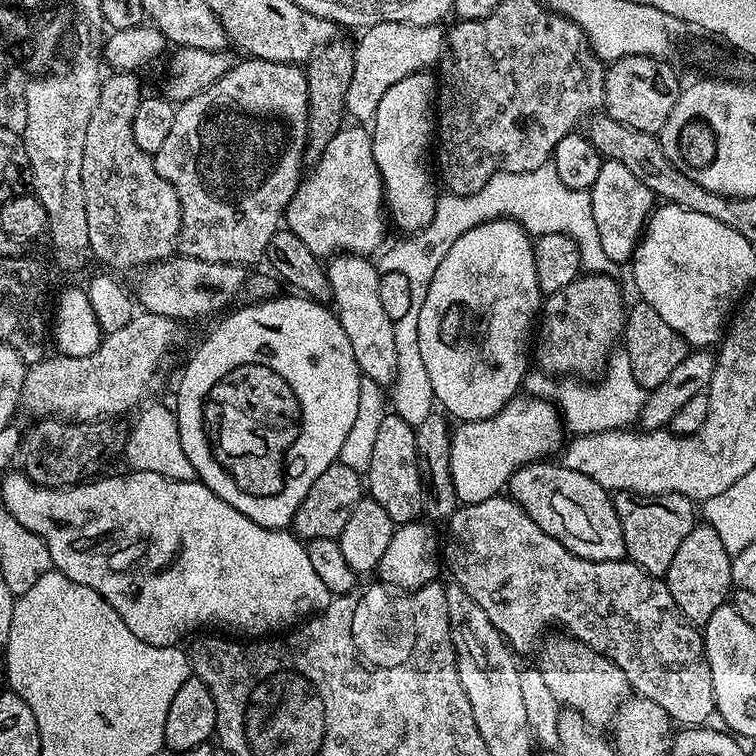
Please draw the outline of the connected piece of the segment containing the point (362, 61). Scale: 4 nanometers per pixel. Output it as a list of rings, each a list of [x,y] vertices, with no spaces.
[[[382,22],[373,28],[365,28],[359,33],[360,41],[355,41],[354,47],[354,74],[350,78],[350,90],[346,90],[346,102],[344,111],[356,122],[370,122],[375,118],[380,109],[382,98],[394,82],[402,82],[415,72],[423,72],[431,69],[439,61],[445,48],[446,32],[440,24],[427,24],[426,26],[414,26],[413,24],[399,24],[398,22]]]

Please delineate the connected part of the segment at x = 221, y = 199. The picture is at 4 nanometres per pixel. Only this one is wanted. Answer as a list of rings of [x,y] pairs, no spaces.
[[[244,58],[241,64],[233,63],[220,80],[209,88],[202,90],[196,97],[181,103],[174,114],[174,126],[170,126],[170,134],[166,142],[162,142],[162,150],[154,153],[156,169],[178,194],[178,202],[182,206],[182,222],[180,223],[179,251],[190,258],[198,258],[206,262],[222,262],[223,264],[242,264],[251,266],[265,259],[268,255],[268,243],[274,238],[277,228],[281,227],[284,209],[292,201],[292,195],[302,179],[304,164],[304,147],[308,137],[308,78],[305,69],[298,64],[283,64],[269,60]]]

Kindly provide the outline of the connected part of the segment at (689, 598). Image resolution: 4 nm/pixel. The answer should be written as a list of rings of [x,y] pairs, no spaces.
[[[697,522],[690,534],[686,534],[682,546],[678,546],[678,554],[674,554],[674,562],[670,562],[666,583],[680,615],[690,624],[703,626],[714,610],[729,603],[734,591],[732,556],[709,524]]]

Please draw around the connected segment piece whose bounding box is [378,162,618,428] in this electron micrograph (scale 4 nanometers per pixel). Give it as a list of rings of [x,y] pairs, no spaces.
[[[551,162],[530,173],[494,176],[477,193],[469,196],[437,195],[434,218],[428,220],[428,225],[400,238],[404,240],[397,244],[389,243],[378,256],[381,273],[397,272],[410,278],[410,310],[394,322],[394,347],[398,350],[398,366],[390,400],[391,403],[392,400],[396,403],[395,415],[400,416],[402,422],[412,428],[416,428],[418,422],[425,420],[434,411],[436,399],[430,386],[430,377],[426,374],[426,366],[422,363],[418,330],[418,318],[422,314],[422,302],[426,302],[426,290],[430,290],[430,282],[434,282],[434,273],[442,263],[442,258],[450,254],[450,246],[454,246],[454,242],[458,242],[458,238],[462,238],[466,230],[474,230],[474,226],[482,226],[501,218],[522,225],[524,231],[533,238],[542,234],[566,234],[574,238],[574,242],[580,247],[580,266],[585,273],[611,277],[617,275],[618,265],[606,258],[606,250],[602,250],[598,225],[594,223],[591,191],[570,190],[570,186],[562,186],[562,178],[558,178],[558,170],[554,170]]]

